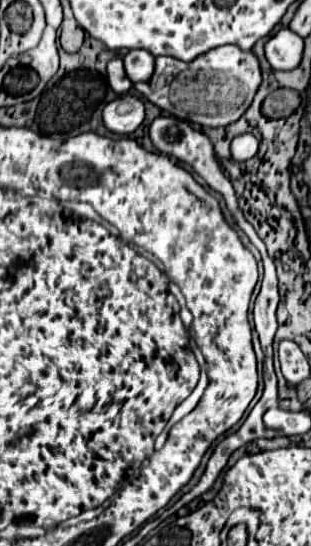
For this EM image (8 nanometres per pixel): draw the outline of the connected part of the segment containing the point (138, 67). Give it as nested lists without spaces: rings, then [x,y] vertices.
[[[130,50],[124,56],[124,70],[132,82],[146,82],[154,72],[154,56],[146,50]]]

